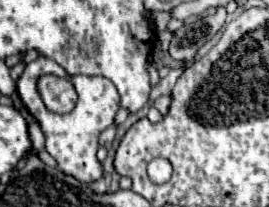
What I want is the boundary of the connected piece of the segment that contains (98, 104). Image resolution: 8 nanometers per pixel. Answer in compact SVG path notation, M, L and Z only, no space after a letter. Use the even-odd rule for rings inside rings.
M38 57L36 61L28 63L24 73L20 75L20 79L16 81L16 91L24 103L24 107L34 115L34 119L38 121L42 133L44 133L44 149L56 159L58 169L66 175L76 177L82 183L94 183L102 177L102 163L96 157L98 151L98 137L100 133L114 123L116 111L120 109L118 105L118 89L114 89L112 81L106 81L106 77L86 77L86 75L74 75L70 77L70 81L76 87L78 93L78 101L76 107L66 113L66 115L58 115L46 109L40 93L38 93L38 79L44 75L58 75L58 77L66 77L66 71L56 63L50 61L48 57Z

